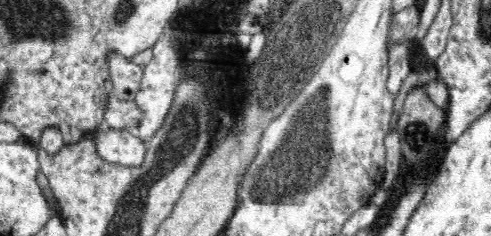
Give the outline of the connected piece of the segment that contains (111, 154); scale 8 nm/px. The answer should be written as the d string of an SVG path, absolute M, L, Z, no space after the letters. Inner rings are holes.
M97 128L94 131L90 131L87 137L97 137L97 141L99 141L98 152L100 152L101 157L105 158L105 161L109 161L109 163L126 165L128 168L138 167L144 163L148 145L138 138L135 131L118 129L100 131L99 128Z

